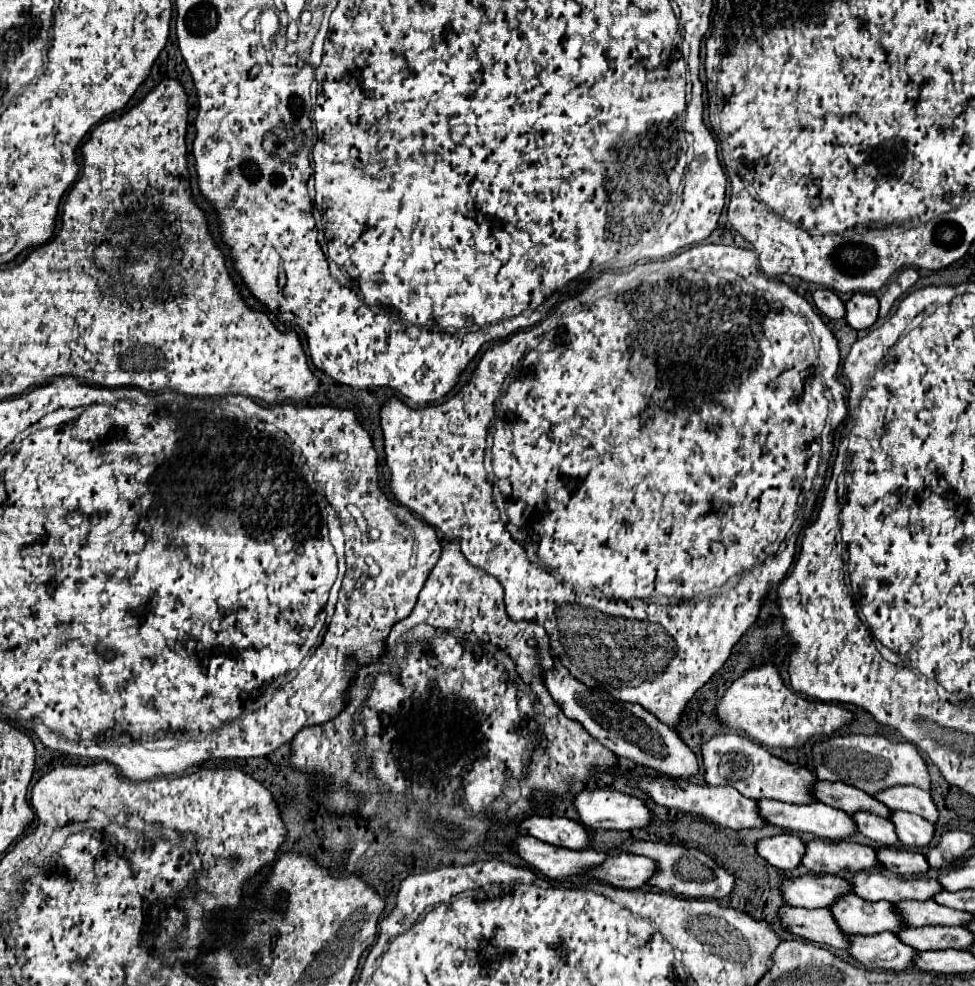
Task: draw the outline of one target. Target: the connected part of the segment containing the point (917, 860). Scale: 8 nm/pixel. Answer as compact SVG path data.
M881 847L875 849L879 863L899 875L919 875L927 873L929 865L923 853L919 851L909 851L909 849L891 849L891 847Z

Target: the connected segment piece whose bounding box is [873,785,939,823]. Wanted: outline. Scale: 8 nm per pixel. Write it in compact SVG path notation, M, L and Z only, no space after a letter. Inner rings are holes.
M915 785L889 787L887 791L879 791L873 797L889 809L901 809L901 811L907 811L907 813L917 813L931 823L935 823L937 817L939 817L937 807L931 799L929 791L923 791Z

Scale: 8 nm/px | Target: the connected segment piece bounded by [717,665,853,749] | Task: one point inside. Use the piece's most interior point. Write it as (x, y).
(758, 703)

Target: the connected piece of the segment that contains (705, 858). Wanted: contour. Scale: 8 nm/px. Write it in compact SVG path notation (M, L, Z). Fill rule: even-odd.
M627 839L625 843L621 843L621 851L645 855L653 859L657 865L657 871L647 881L647 885L657 887L671 895L689 897L689 899L723 899L733 891L733 885L735 885L733 875L725 871L723 867L719 867L709 855L705 855L699 849L685 849L683 845L661 843L661 841L653 843L653 841L643 841L643 839Z

